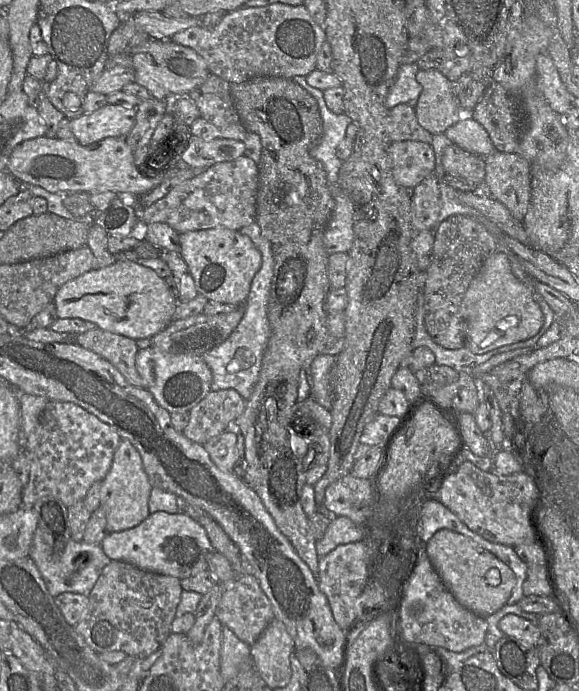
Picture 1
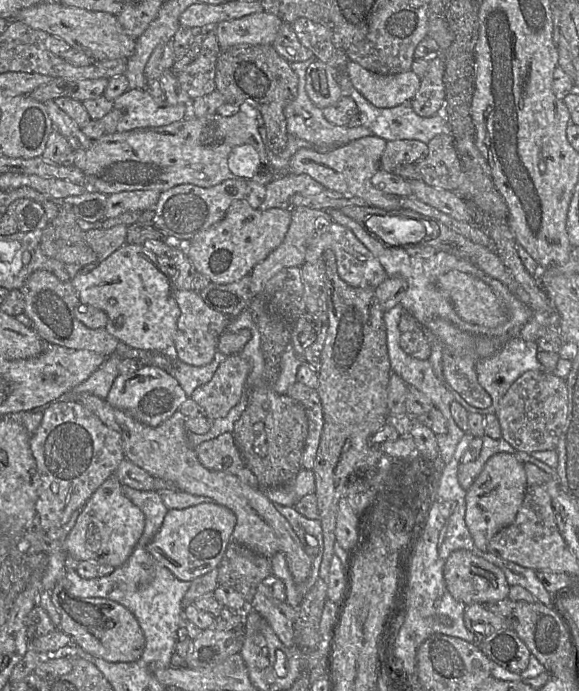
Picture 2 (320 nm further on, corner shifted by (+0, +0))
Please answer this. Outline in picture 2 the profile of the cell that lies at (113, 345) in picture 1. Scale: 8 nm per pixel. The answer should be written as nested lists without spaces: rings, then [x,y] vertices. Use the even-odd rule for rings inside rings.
[[[47,270],[33,272],[19,289],[24,298],[24,312],[31,320],[31,327],[45,342],[76,350],[89,350],[104,356],[116,352],[119,340],[106,328],[91,329],[80,322],[75,309],[80,304],[78,295],[70,281],[61,281]]]

